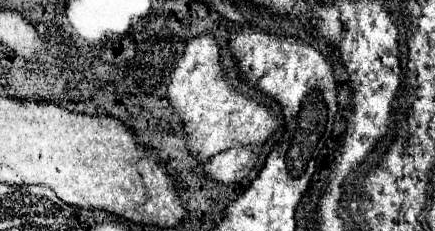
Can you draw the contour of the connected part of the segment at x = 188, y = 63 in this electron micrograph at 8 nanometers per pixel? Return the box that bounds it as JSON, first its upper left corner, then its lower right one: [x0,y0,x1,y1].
[167,34,283,160]

